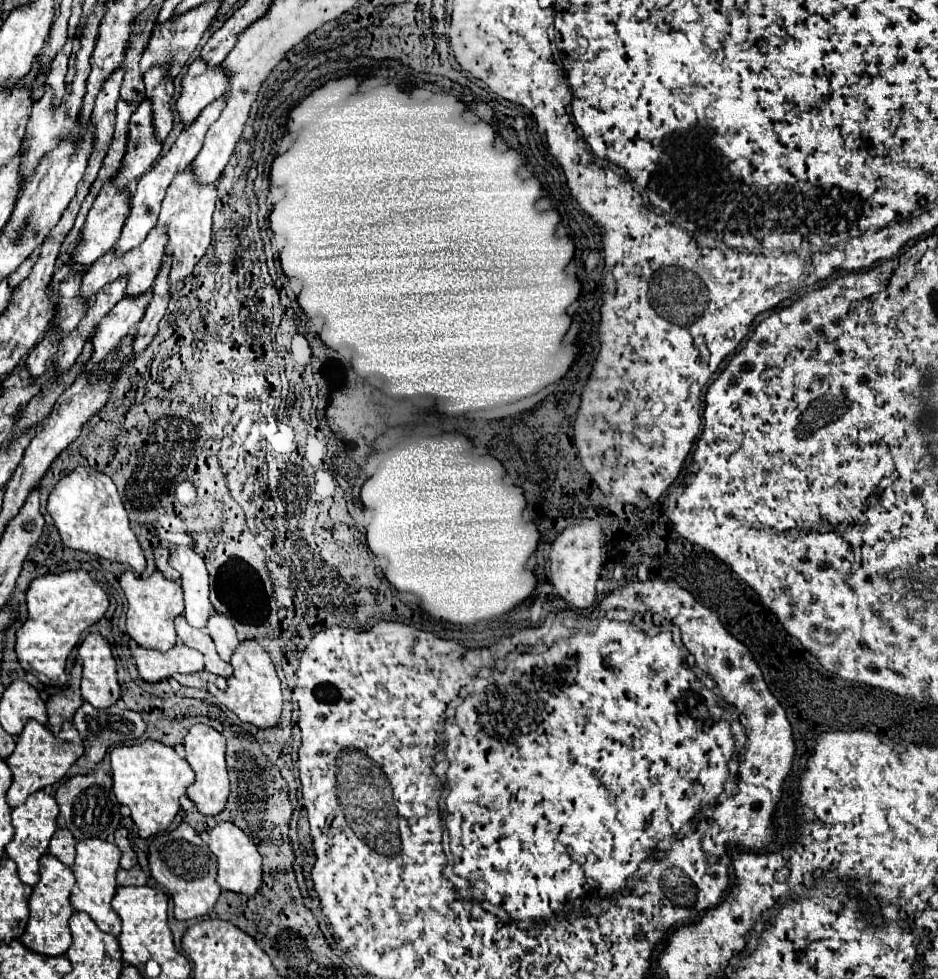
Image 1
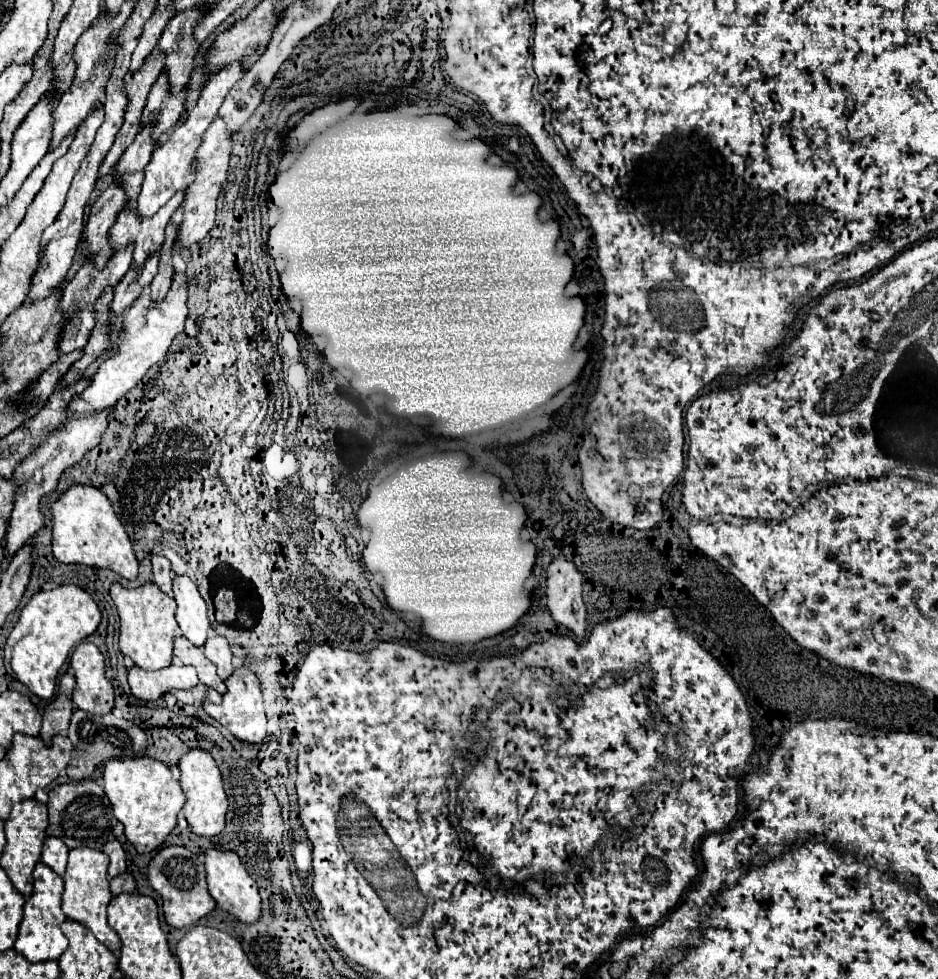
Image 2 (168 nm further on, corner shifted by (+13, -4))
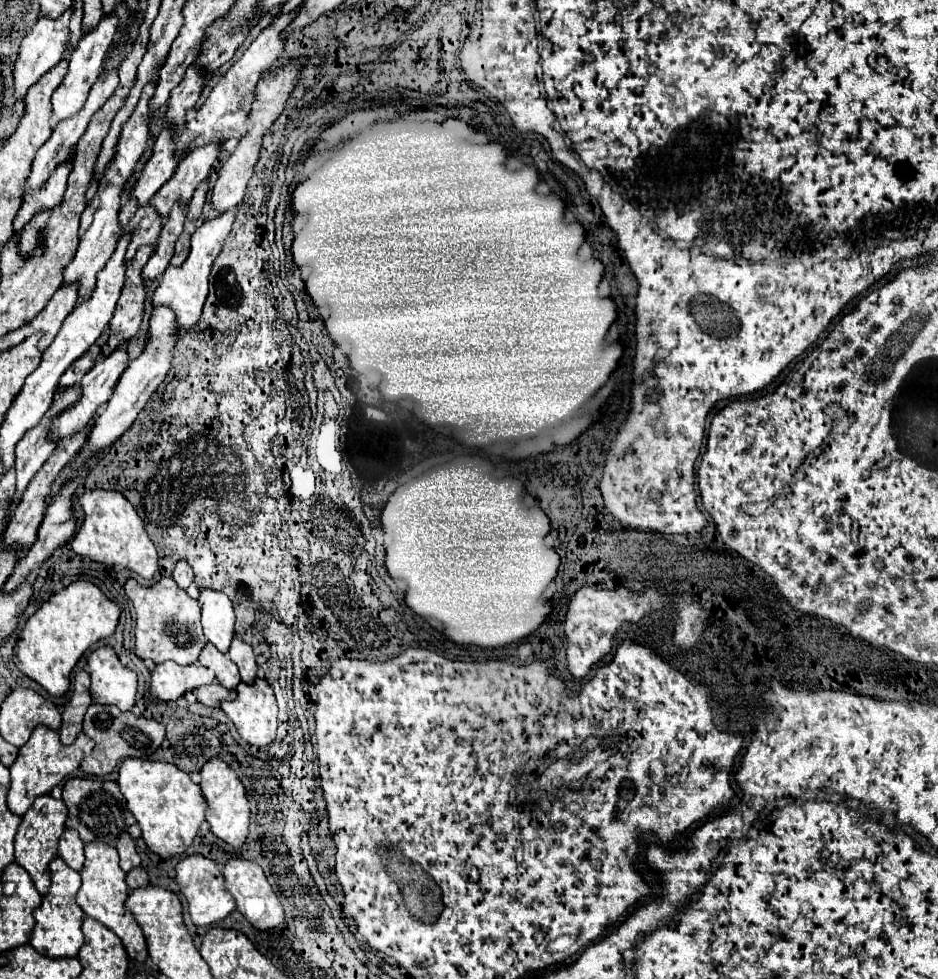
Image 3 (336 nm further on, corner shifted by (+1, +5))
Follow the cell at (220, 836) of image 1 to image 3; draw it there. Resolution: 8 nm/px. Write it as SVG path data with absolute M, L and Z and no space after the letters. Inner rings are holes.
M230 859L224 865L224 877L226 877L226 889L232 893L238 911L256 927L256 929L272 929L278 927L284 921L285 913L279 897L272 891L272 885L268 883L262 867L248 859Z

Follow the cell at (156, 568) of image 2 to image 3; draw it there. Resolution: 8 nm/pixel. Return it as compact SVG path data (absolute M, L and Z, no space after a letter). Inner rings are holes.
M178 561L176 567L174 567L174 571L172 571L172 579L178 583L178 587L186 589L192 583L192 577L194 577L192 567L186 561Z

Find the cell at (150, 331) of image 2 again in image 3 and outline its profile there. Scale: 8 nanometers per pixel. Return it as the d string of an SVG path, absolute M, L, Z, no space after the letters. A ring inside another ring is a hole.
M230 209L210 221L206 221L204 225L200 225L196 229L196 233L192 235L192 247L190 247L190 255L188 259L180 265L180 267L168 267L160 279L160 285L156 287L154 295L152 295L152 307L168 307L174 311L174 317L176 317L176 327L180 329L180 333L186 333L190 331L200 315L202 315L202 307L204 307L204 301L206 301L206 295L208 295L208 275L210 275L210 267L216 259L216 255L220 253L220 247L224 243L224 239L228 237L230 229L232 229L232 223L234 223L234 215L236 215L236 209Z

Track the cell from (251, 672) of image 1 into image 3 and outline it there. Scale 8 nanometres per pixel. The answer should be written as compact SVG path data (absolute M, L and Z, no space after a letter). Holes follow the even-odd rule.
M258 677L254 681L254 685L240 683L236 687L236 693L238 693L238 697L234 701L224 701L220 707L232 719L232 723L236 725L238 733L242 735L242 739L248 741L250 745L272 743L274 737L276 737L276 713L278 713L278 705L276 705L274 691L272 691L270 683L266 679Z

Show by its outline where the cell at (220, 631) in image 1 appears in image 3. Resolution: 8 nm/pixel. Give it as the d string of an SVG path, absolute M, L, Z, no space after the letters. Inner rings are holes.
M234 637L232 645L230 645L230 651L228 651L228 657L238 665L242 681L252 683L254 677L256 677L256 659L254 659L252 647L248 643L244 643L242 639Z

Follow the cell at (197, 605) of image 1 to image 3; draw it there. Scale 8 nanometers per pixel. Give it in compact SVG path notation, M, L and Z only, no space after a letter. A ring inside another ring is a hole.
M200 589L198 603L202 605L202 629L206 639L226 653L234 637L234 609L230 599L220 591Z

